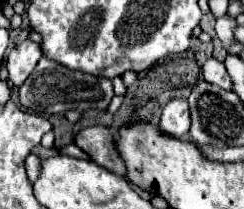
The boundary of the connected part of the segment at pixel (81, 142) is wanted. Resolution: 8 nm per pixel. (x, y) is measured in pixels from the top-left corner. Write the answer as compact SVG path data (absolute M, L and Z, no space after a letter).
M91 126L91 128L83 128L77 138L75 138L75 144L87 152L87 156L107 168L109 172L113 174L119 174L119 176L125 176L125 164L121 162L121 158L117 156L117 150L115 150L115 144L111 142L111 134L105 126Z

